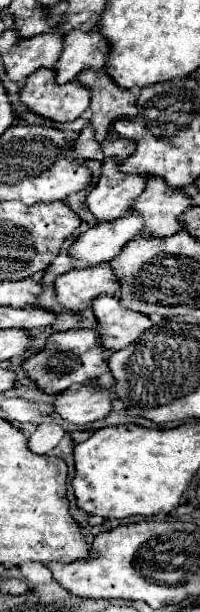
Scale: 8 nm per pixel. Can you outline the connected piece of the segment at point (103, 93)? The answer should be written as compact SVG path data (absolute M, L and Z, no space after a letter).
M85 70L77 76L77 82L91 90L91 126L95 130L97 140L105 140L109 134L109 126L119 118L137 116L135 100L137 96L129 90L115 86L115 82L103 70Z

